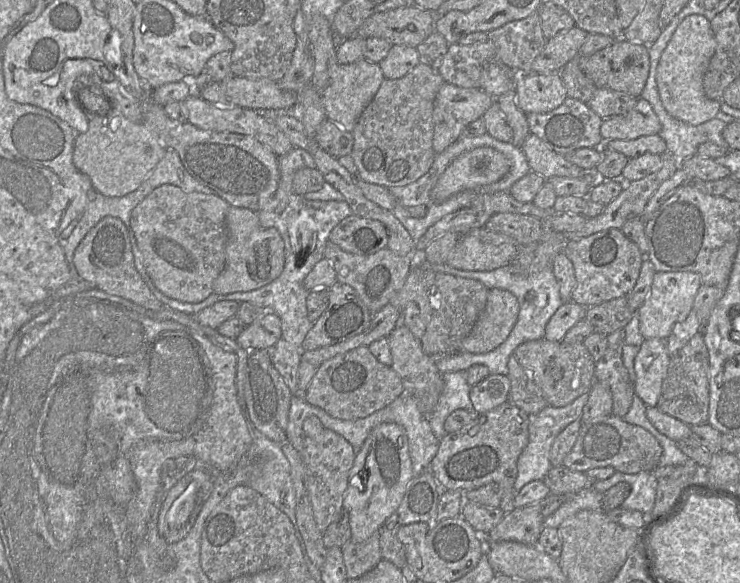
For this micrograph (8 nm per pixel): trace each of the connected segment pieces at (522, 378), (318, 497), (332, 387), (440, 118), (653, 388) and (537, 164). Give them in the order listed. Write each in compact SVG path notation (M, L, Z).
M514 355L509 358L508 370L511 381L509 400L511 403L528 415L536 414L549 405L541 389Z
M324 428L316 437L304 437L303 460L307 472L308 491L314 518L322 533L343 510L343 498L356 455L353 446L343 436L330 429Z
M360 346L321 364L305 391L305 400L334 418L355 420L386 407L403 393L402 380L393 368L381 363L368 346Z
M444 82L434 102L433 149L436 154L462 137L464 129L483 117L495 98L480 88L462 88Z
M645 339L635 357L634 391L647 407L656 407L671 360L666 340Z
M532 133L529 134L521 148L530 169L545 179L555 176L577 178L588 173L577 165L570 163L565 156L555 152Z

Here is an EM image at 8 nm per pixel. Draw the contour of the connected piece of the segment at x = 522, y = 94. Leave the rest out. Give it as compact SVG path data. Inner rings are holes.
M560 72L520 73L515 82L516 102L525 113L547 113L568 97Z

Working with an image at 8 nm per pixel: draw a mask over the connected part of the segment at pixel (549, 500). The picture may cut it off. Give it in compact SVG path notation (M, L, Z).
M549 494L533 504L515 508L486 535L490 542L515 541L526 545L538 545L545 520L573 494Z

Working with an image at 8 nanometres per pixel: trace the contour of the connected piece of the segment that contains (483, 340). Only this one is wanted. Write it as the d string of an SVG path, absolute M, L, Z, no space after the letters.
M499 288L490 289L486 307L463 340L461 351L482 354L498 348L512 332L519 310L514 294Z

